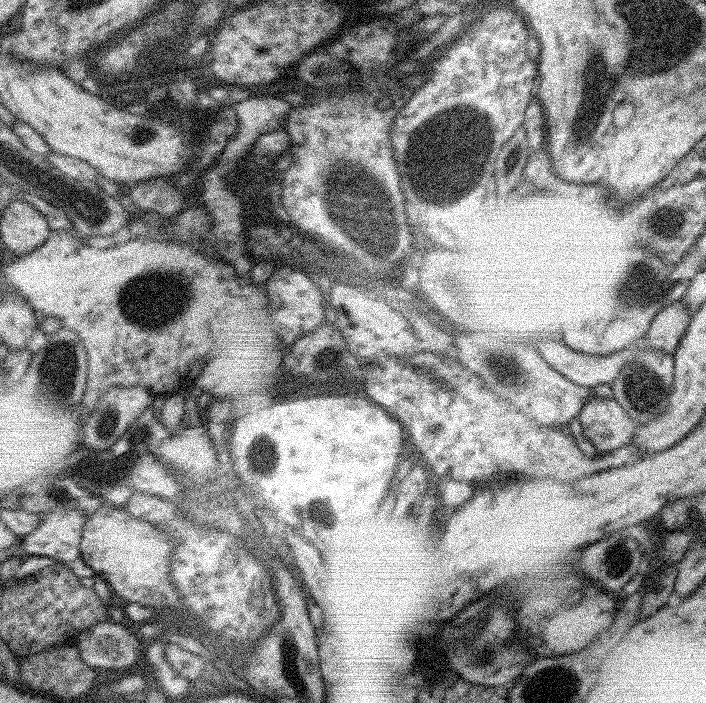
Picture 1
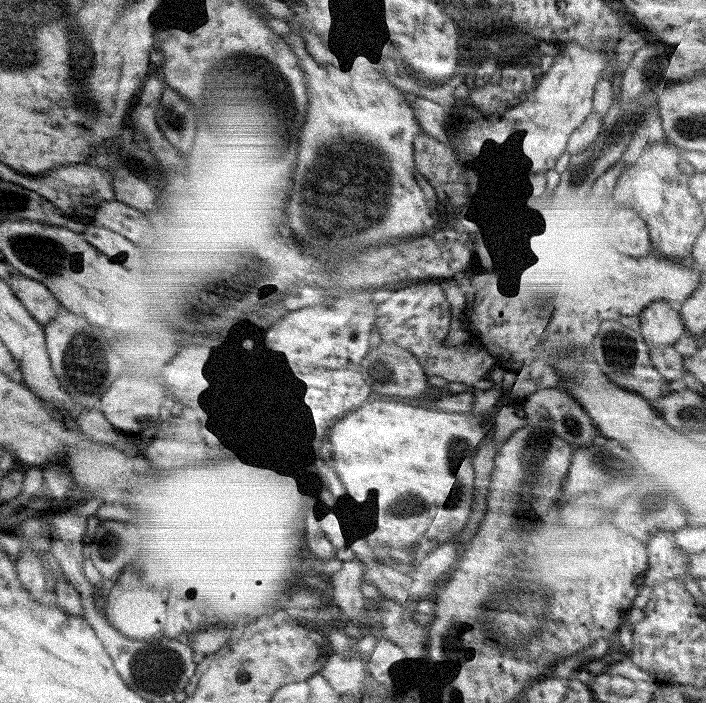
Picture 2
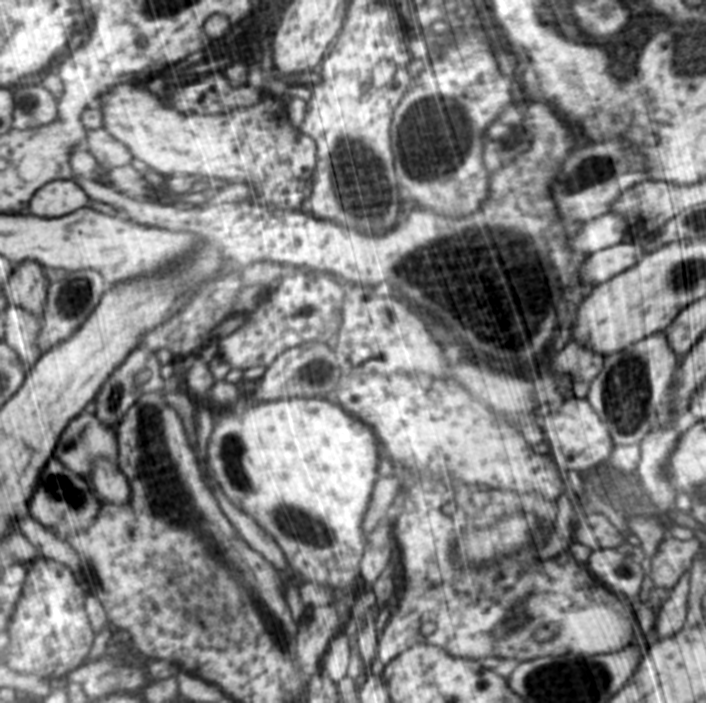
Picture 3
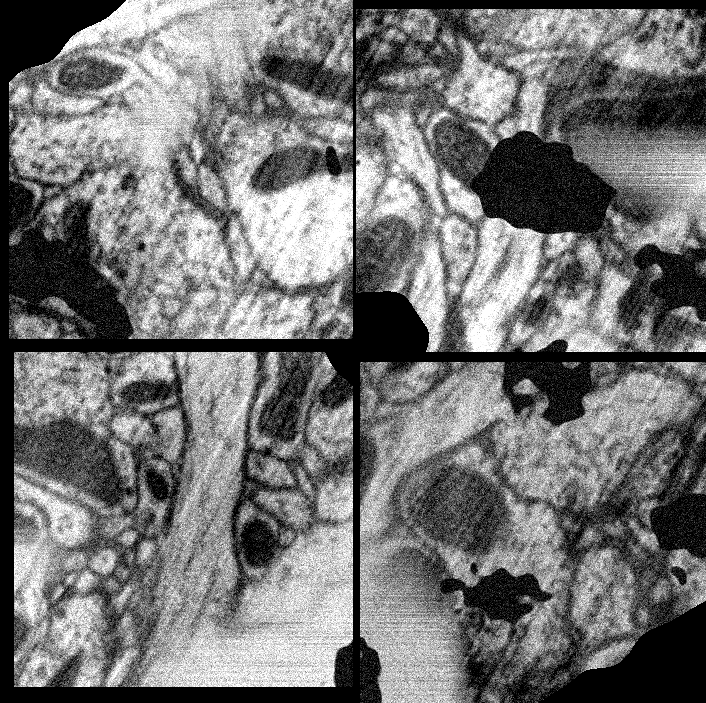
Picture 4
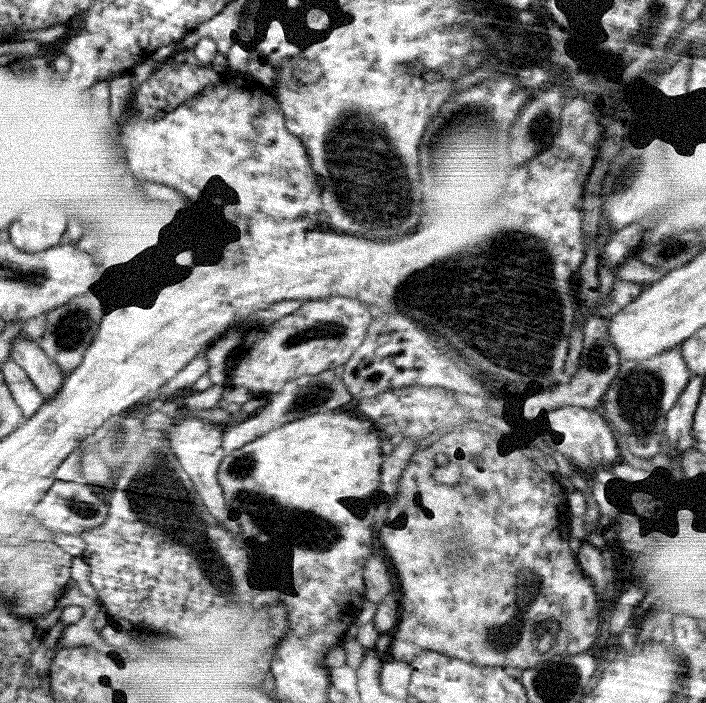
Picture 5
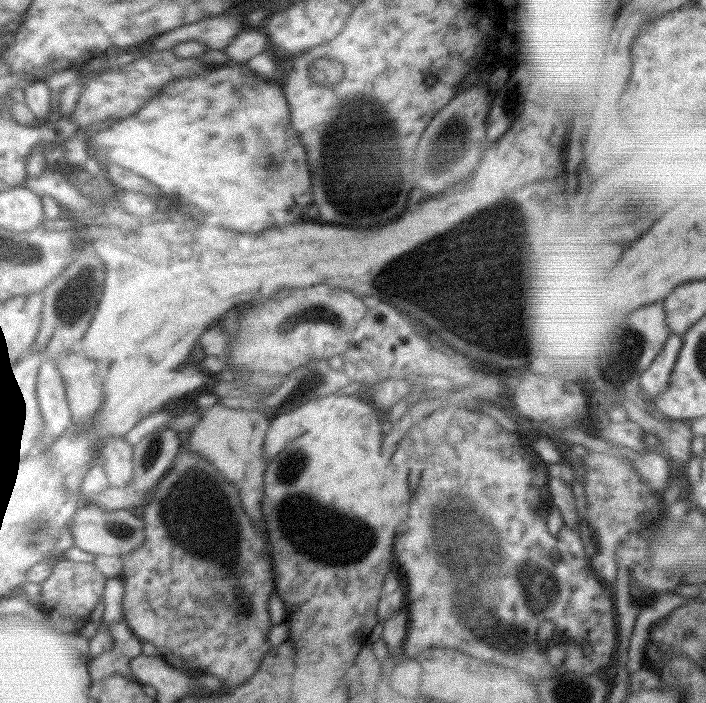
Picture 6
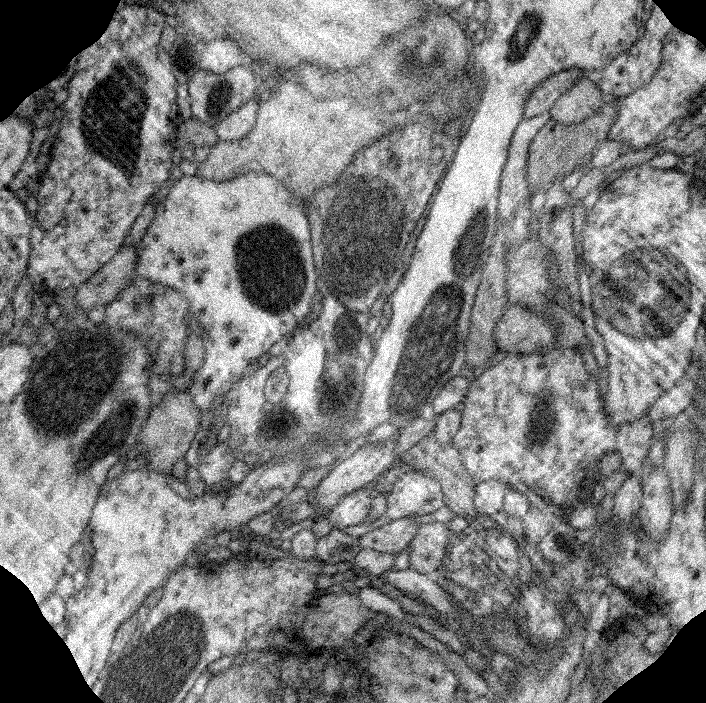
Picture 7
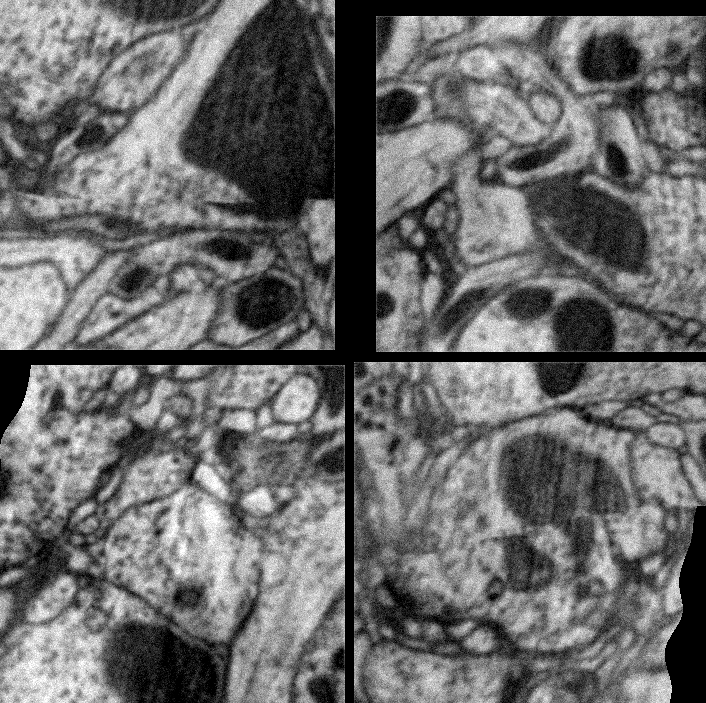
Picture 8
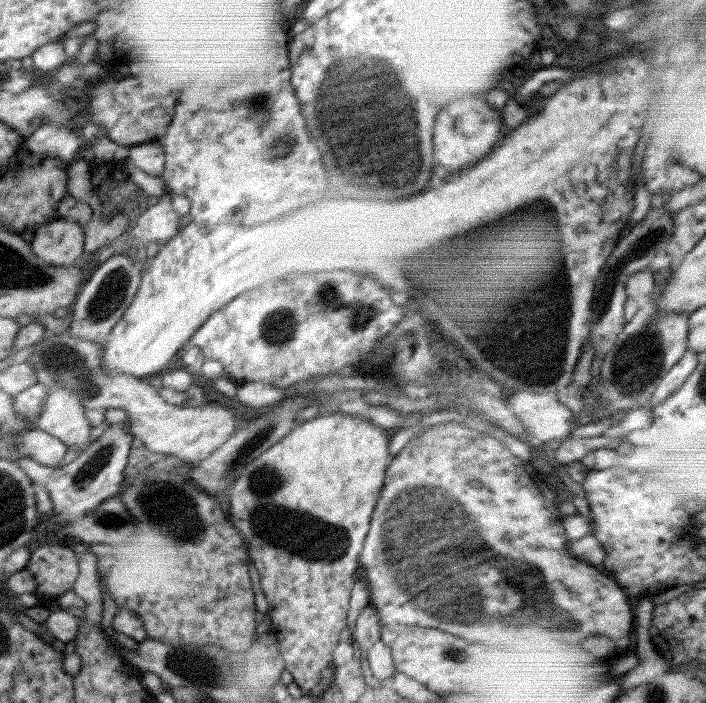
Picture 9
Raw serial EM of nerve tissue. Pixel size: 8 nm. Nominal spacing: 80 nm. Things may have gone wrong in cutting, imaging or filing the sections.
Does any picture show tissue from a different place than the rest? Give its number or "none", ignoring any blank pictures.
7

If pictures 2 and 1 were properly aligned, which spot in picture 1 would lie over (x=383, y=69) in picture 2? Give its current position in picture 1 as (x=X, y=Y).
(x=314, y=81)

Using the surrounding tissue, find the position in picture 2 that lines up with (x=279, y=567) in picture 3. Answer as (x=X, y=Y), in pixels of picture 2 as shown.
(x=436, y=575)

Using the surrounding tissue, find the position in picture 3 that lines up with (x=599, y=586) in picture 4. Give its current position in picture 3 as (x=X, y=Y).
(x=307, y=33)

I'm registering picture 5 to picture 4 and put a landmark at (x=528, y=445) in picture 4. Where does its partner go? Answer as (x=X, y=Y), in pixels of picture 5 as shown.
(x=281, y=190)

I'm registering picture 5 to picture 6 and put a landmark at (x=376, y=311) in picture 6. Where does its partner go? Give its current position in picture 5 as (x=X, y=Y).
(x=391, y=325)

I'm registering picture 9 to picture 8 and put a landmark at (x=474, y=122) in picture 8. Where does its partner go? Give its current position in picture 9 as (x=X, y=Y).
(x=82, y=388)

